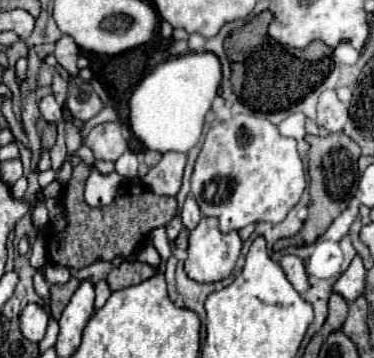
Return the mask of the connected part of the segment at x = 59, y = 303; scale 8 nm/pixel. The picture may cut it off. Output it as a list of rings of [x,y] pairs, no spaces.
[[[70,278],[68,284],[64,286],[50,286],[50,296],[52,296],[52,316],[58,320],[62,310],[66,308],[66,304],[70,302],[72,294],[76,292],[76,288],[80,286],[78,278]]]

